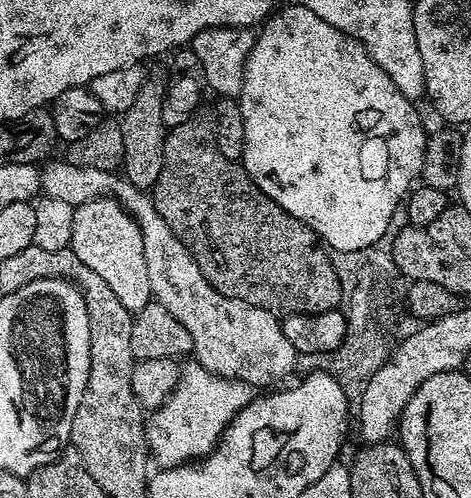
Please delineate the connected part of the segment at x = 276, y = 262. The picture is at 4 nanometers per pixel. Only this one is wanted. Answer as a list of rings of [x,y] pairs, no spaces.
[[[198,114],[187,122],[179,122],[179,126],[165,133],[163,170],[159,170],[159,178],[151,189],[153,205],[155,210],[159,210],[163,222],[167,222],[175,238],[187,246],[207,282],[227,298],[259,306],[259,310],[267,310],[278,318],[340,309],[343,295],[339,277],[328,251],[311,226],[287,214],[279,202],[267,198],[238,161],[228,160],[219,152],[214,121],[209,118],[204,120],[203,116]]]

